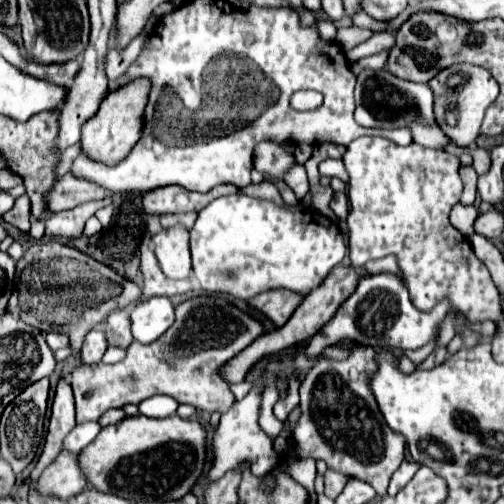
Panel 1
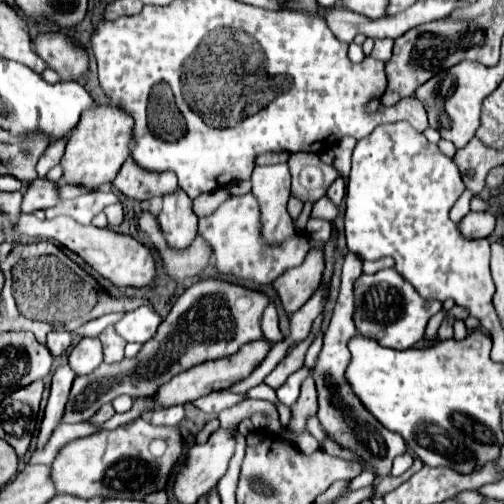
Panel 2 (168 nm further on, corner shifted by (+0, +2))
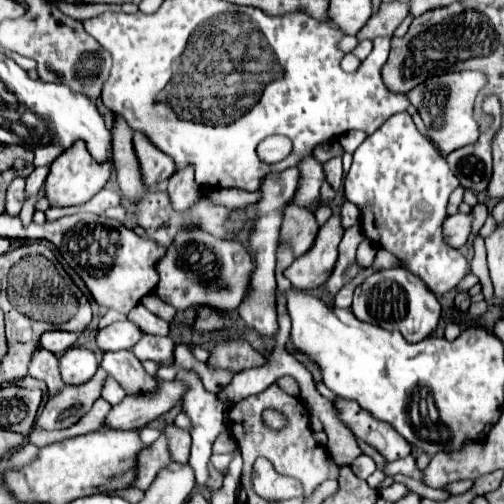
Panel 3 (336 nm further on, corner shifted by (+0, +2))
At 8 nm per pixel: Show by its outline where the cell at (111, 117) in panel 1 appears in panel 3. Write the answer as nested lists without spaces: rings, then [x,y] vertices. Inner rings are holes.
[[[76,142],[50,164],[50,174],[46,178],[46,198],[54,206],[84,204],[106,186],[112,170],[114,170],[114,162],[98,162],[96,158],[92,158],[84,142]]]

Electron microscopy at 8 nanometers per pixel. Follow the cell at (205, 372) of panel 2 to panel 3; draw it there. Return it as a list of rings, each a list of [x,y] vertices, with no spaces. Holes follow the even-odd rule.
[[[160,380],[158,388],[148,394],[126,396],[120,404],[112,406],[106,426],[120,430],[142,430],[152,420],[170,412],[184,396],[182,382]]]

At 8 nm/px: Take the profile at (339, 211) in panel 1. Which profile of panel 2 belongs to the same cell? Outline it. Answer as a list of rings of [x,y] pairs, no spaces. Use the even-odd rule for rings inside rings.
[[[324,196],[324,198],[320,198],[320,200],[314,204],[312,216],[314,216],[314,218],[324,218],[324,220],[330,220],[330,222],[332,222],[332,220],[338,216],[338,208],[330,202],[328,196]]]

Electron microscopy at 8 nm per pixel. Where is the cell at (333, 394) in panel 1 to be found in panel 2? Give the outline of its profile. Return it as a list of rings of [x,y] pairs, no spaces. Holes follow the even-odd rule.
[[[346,254],[344,266],[342,266],[342,284],[340,284],[338,302],[336,302],[330,326],[324,332],[324,346],[322,346],[322,352],[318,356],[312,376],[316,380],[316,390],[318,390],[318,404],[320,404],[318,418],[320,418],[320,424],[324,426],[324,430],[338,444],[360,454],[372,468],[378,470],[378,476],[384,478],[392,470],[392,460],[406,452],[406,442],[402,442],[400,434],[380,426],[380,422],[362,406],[362,402],[356,398],[356,394],[352,392],[352,388],[346,384],[346,378],[344,378],[344,372],[350,364],[350,350],[346,344],[352,338],[352,334],[356,336],[356,326],[352,322],[352,312],[354,312],[354,292],[352,290],[354,290],[354,282],[358,280],[360,274],[362,274],[360,258],[352,258],[352,254]]]

